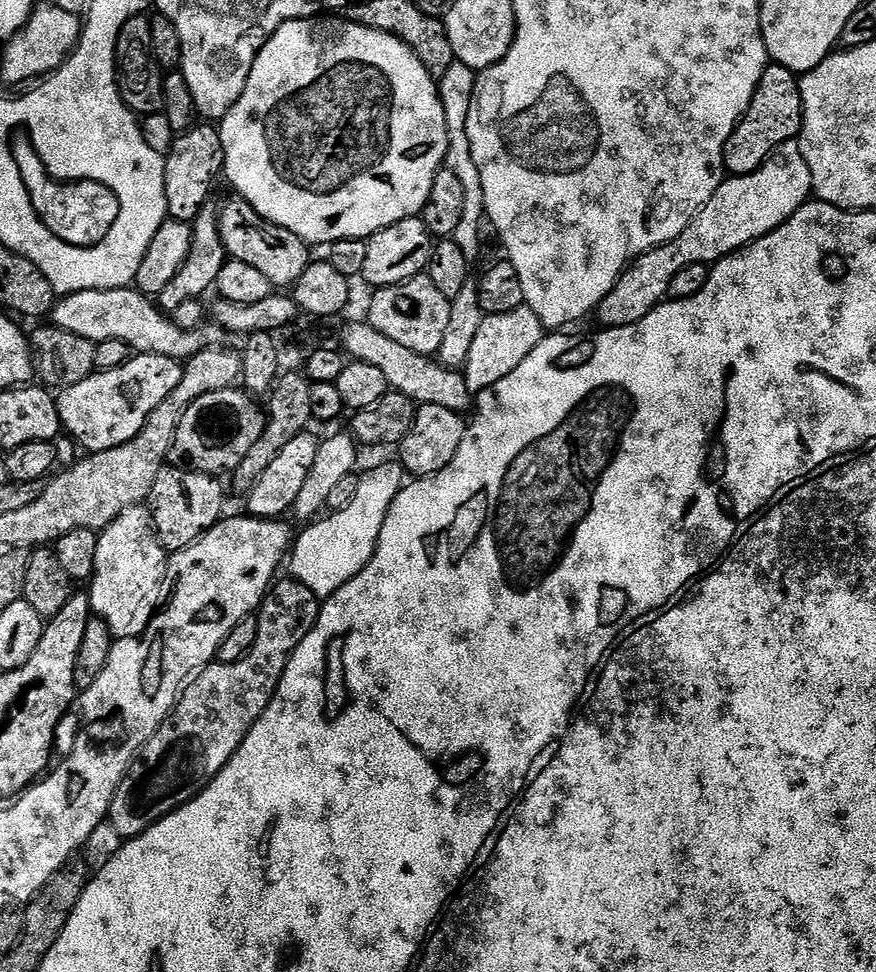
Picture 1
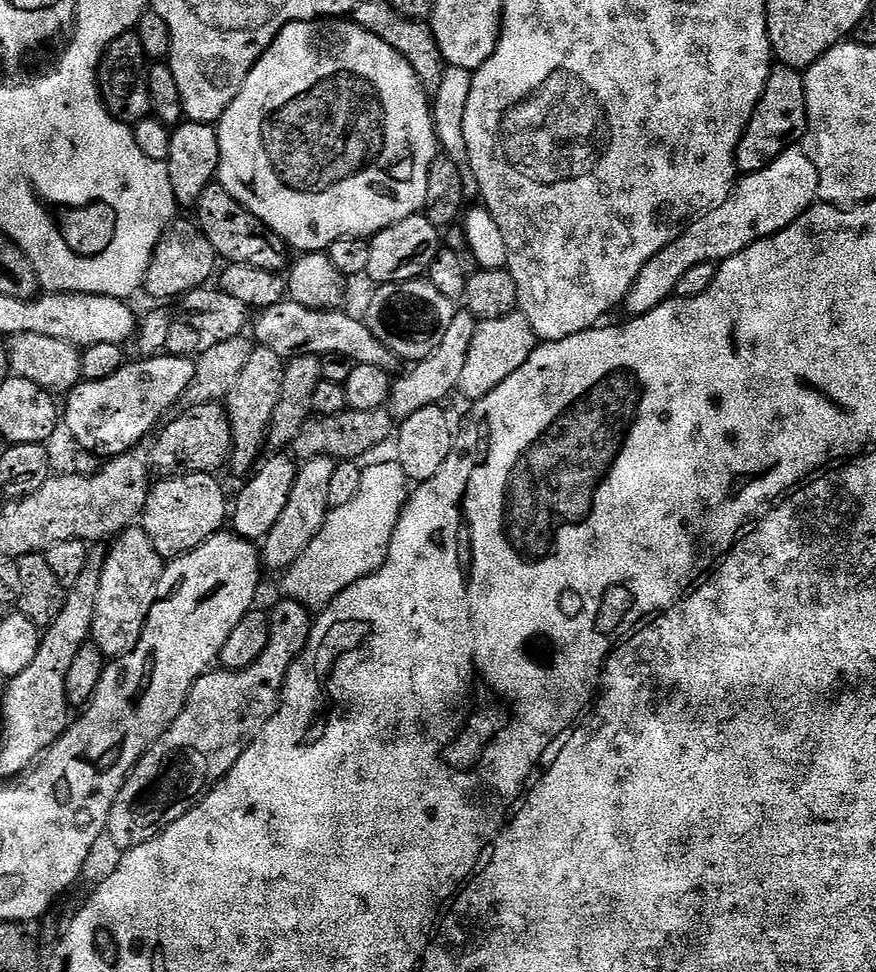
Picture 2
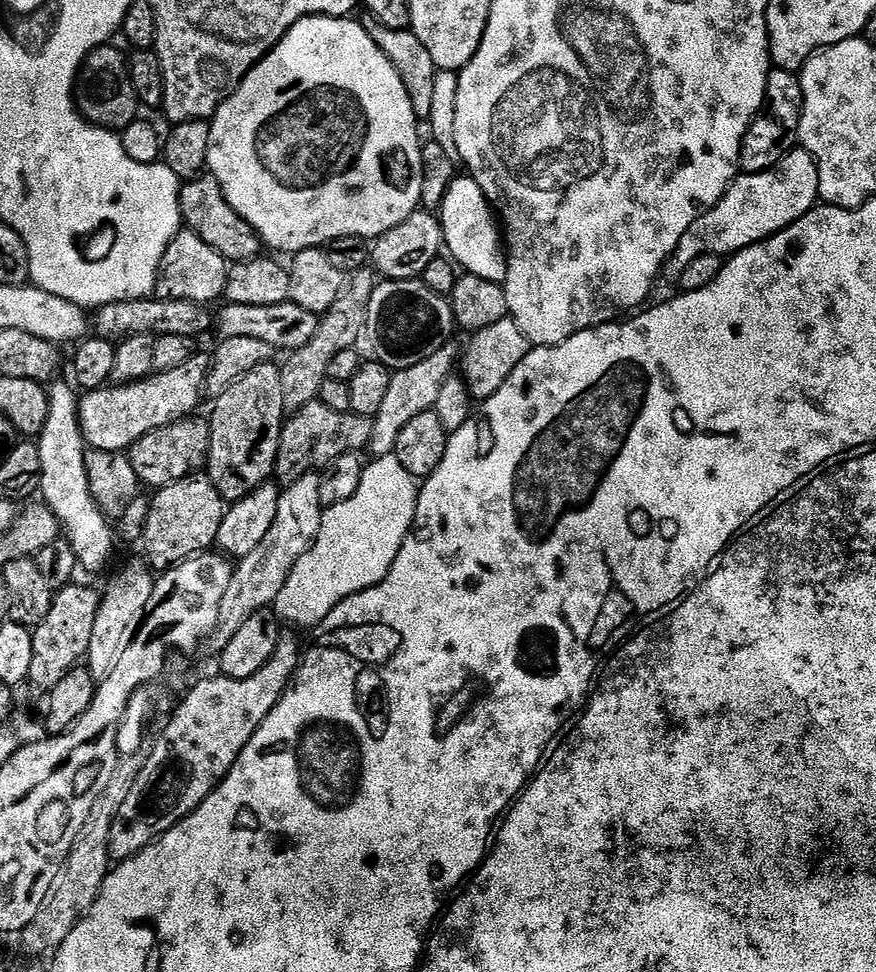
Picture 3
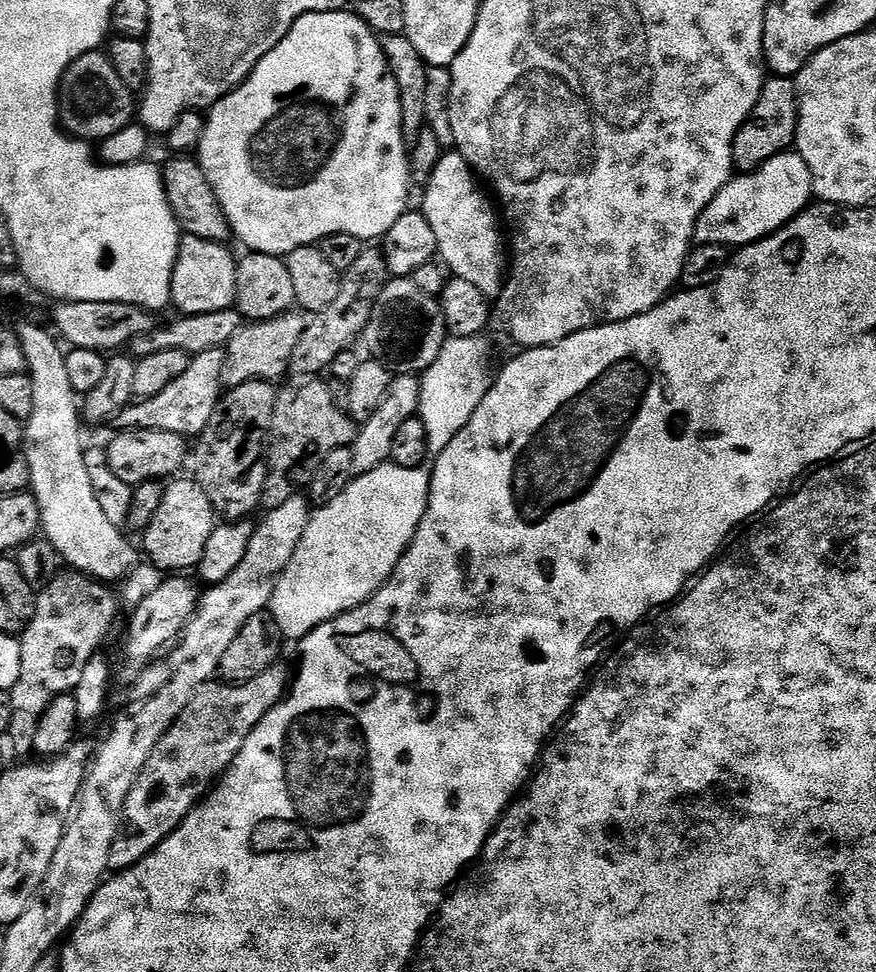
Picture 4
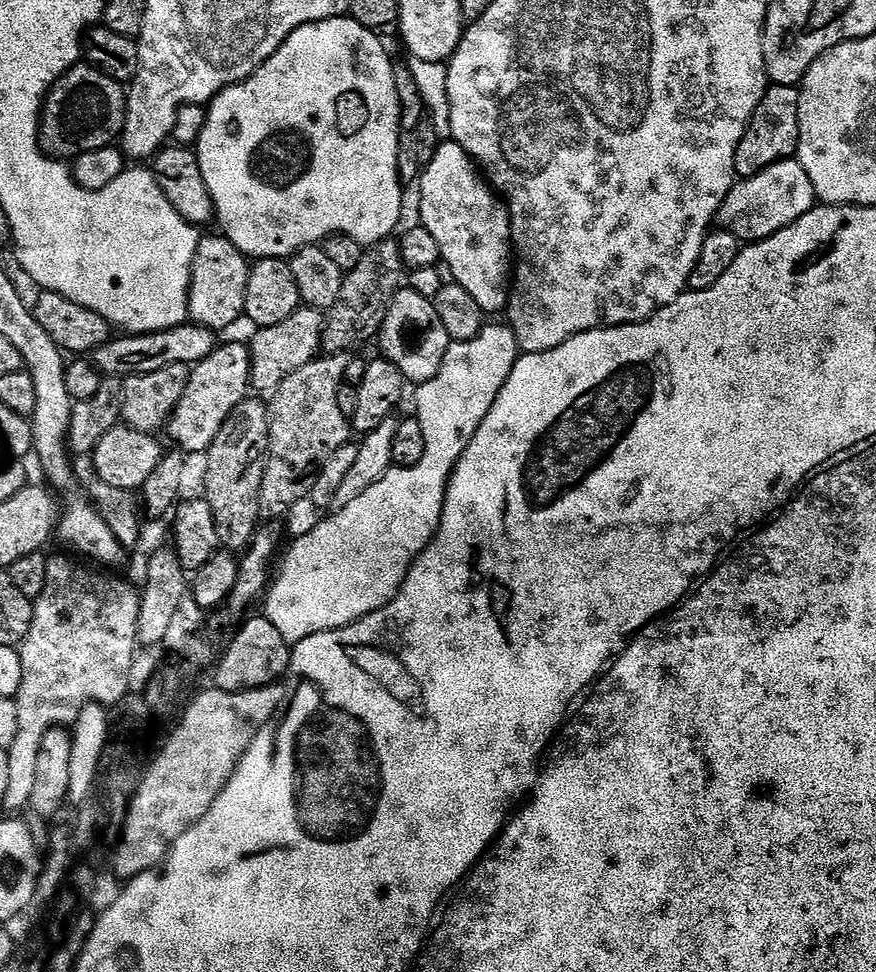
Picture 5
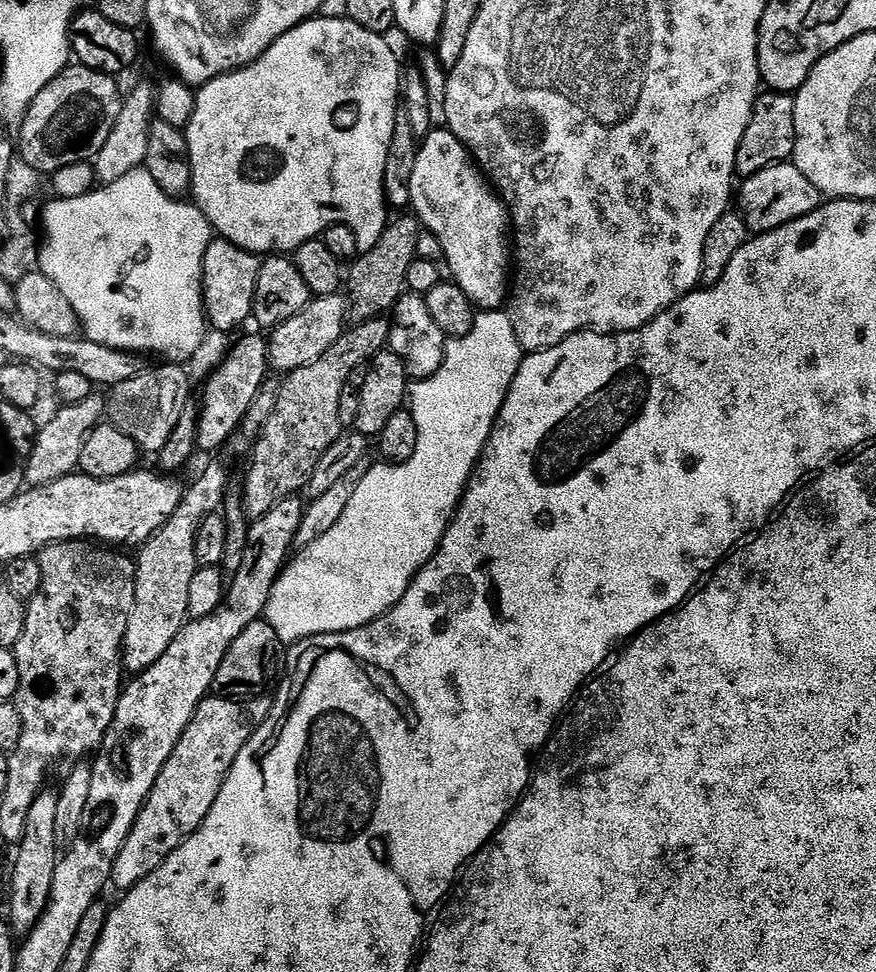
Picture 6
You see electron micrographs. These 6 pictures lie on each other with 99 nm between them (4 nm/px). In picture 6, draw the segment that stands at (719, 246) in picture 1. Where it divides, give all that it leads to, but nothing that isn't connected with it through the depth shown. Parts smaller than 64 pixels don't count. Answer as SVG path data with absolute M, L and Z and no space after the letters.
M791 162L770 166L747 177L741 184L744 185L741 188L739 185L738 188L738 211L752 234L778 230L810 214L822 203L822 194L816 189L814 182L810 182L810 178L806 178L806 174L802 174L802 170L798 170Z

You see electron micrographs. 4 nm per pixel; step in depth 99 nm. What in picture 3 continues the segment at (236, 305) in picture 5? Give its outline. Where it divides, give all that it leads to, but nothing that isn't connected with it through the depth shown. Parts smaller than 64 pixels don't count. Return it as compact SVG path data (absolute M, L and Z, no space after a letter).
M181 230L172 239L170 246L166 246L166 254L162 254L160 269L156 272L155 295L162 300L212 306L216 299L219 301L223 297L229 267L229 261L218 254L214 246L202 242L196 232Z

